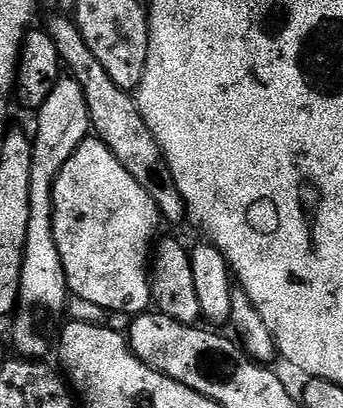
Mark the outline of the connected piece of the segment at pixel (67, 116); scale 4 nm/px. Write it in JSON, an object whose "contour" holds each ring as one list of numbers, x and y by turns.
{"contour":[[63,77,58,80,56,89,48,93,48,101,37,108,38,128,32,131,34,152,32,153,32,185,30,186,30,208,28,209,28,241,24,249,24,265,20,277,19,300,30,307,40,307,46,311,62,311,67,306,68,288,64,265,60,261,60,249,56,249,56,237,54,236,54,183,60,177,60,169,68,165,68,157,76,153,76,149,91,134,90,114,88,113,88,101,84,99,84,89,76,80]]}

